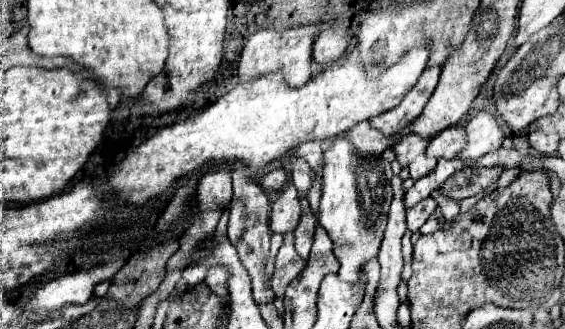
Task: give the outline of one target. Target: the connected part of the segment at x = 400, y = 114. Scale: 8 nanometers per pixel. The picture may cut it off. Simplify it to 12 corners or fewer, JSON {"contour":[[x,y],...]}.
{"contour":[[426,67],[402,103],[370,125],[390,137],[408,129],[432,97],[438,67]]}

